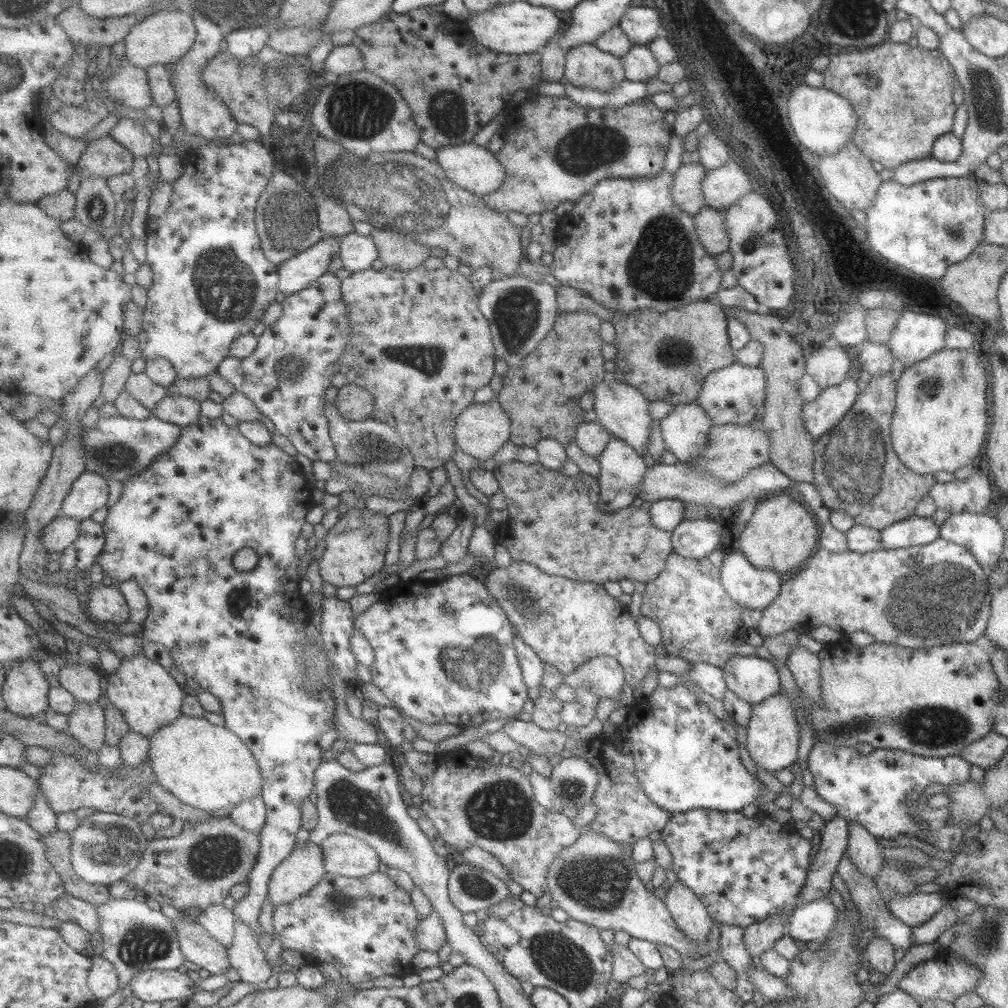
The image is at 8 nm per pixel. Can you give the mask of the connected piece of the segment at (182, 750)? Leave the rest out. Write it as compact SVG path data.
M184 715L174 723L150 737L152 739L151 760L159 774L160 782L184 802L210 812L233 811L251 798L265 792L265 776L259 758L235 731L227 726L218 726L201 717Z

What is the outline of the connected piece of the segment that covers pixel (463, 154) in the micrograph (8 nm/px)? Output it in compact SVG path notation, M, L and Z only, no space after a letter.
M474 142L444 147L437 150L437 157L449 178L460 187L475 193L479 200L502 189L506 179L509 178L508 171L504 168L504 163L499 156L487 147Z

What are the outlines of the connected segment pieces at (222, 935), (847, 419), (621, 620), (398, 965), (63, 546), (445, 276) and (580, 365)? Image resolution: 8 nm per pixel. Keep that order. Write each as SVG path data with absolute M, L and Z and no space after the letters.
M215 904L202 910L199 921L229 949L235 945L238 916L235 909L230 910L224 904Z
M890 373L873 376L867 389L858 395L857 403L844 418L831 428L814 445L814 476L812 484L821 496L822 502L830 510L845 510L855 520L855 524L864 525L877 531L890 526L893 522L907 519L914 515L918 503L929 494L929 490L937 482L932 474L922 476L912 472L902 464L892 449L890 439L890 422L896 409L897 381Z
M514 560L507 567L497 566L484 580L492 595L498 599L510 621L522 635L521 641L530 644L534 651L549 665L553 672L564 675L574 673L592 658L601 655L619 660L626 672L626 685L632 689L643 684L644 678L651 671L656 671L654 646L646 644L638 632L638 626L626 605L622 606L612 598L603 585L592 582L579 582L570 578L548 574L540 566L531 562Z
M376 872L362 878L329 873L310 893L294 902L275 906L274 909L274 936L280 937L286 949L293 948L320 961L334 964L342 976L355 985L378 980L389 974L403 978L407 974L419 972L414 960L423 950L417 935L423 918L411 892L386 872Z
M62 515L43 532L43 543L52 552L64 553L82 536L81 520Z
M384 266L376 270L371 268L354 273L350 278L343 281L344 298L351 308L351 319L355 328L355 340L348 345L347 354L344 355L342 373L350 380L351 384L362 386L368 392L372 392L377 398L377 407L374 418L389 422L392 426L400 429L406 444L416 455L417 463L422 468L433 471L453 460L456 454L457 429L460 415L476 404L476 395L481 388L489 385L496 376L497 348L490 320L481 309L481 294L476 292L474 282L458 270L448 267L429 269L420 267L410 271L400 271L395 268Z
M562 312L554 330L546 340L519 367L510 366L505 374L500 400L513 418L512 441L518 446L536 447L546 438L555 438L568 446L577 442L579 428L586 423L586 409L582 408L582 398L591 393L597 384L603 381L604 358L602 358L602 338L600 330L592 330L592 326L600 326L597 316L591 312Z

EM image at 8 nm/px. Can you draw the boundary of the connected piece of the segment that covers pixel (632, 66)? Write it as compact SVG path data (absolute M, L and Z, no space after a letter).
M633 45L622 59L627 80L647 82L658 76L661 64L646 45Z

